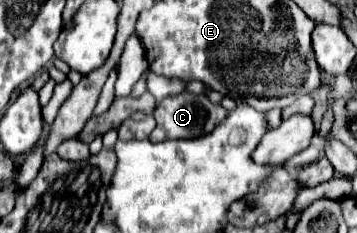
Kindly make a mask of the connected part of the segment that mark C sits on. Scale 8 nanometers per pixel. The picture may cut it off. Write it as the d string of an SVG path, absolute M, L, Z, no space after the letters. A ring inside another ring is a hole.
M183 91L175 97L167 97L161 103L157 103L155 109L155 121L157 127L151 133L151 141L165 141L165 139L193 139L203 133L211 133L223 119L227 119L229 111L223 105L213 105L205 95L193 95L189 91Z

